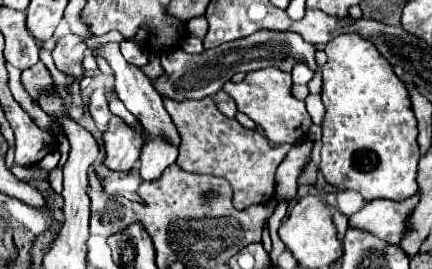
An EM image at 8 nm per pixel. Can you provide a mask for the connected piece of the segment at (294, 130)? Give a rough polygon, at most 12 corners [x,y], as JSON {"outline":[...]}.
{"outline":[[249,72],[223,90],[273,144],[309,136],[291,74]]}

